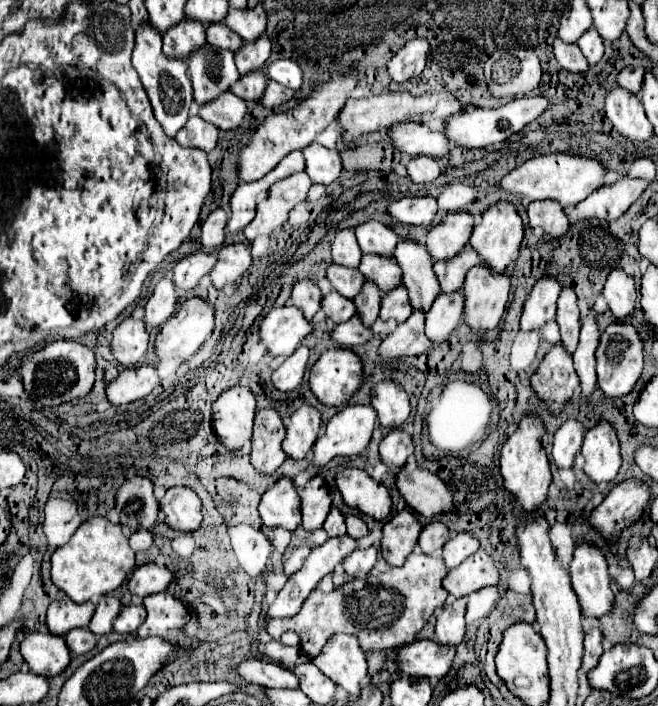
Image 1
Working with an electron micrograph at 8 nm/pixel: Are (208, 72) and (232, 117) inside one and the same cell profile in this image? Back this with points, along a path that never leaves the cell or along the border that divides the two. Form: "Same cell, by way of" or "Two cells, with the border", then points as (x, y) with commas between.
Two cells, with the border (200, 107), (205, 107), (206, 104), (213, 103), (214, 100), (218, 99), (218, 96), (221, 96), (224, 92), (229, 91)

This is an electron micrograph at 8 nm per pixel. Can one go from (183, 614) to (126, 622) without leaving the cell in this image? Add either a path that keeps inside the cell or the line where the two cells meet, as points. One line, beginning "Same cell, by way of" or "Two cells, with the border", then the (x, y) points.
Two cells, with the border (132, 636), (133, 633), (136, 633), (136, 630), (144, 623), (144, 620), (146, 620), (147, 618), (147, 610), (143, 604)

